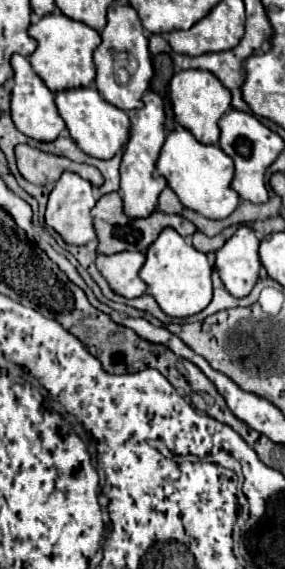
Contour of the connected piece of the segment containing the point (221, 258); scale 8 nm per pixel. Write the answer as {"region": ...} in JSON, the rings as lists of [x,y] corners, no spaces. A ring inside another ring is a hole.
{"region":[[[240,225],[238,231],[216,253],[218,273],[230,295],[246,297],[254,289],[262,267],[258,245],[260,241],[254,229]]]}

